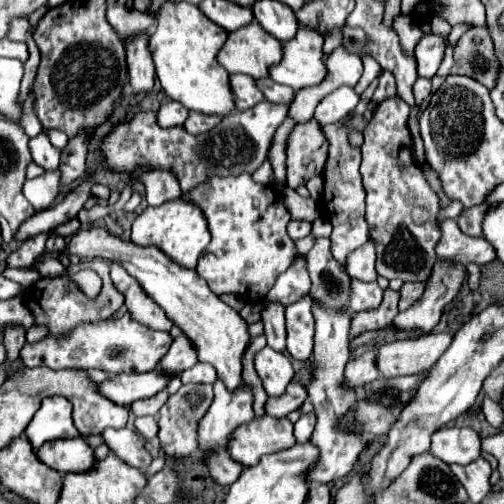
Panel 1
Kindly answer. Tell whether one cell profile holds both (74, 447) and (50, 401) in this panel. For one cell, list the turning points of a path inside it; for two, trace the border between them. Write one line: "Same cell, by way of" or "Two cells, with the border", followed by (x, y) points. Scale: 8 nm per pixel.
Two cells, with the border (38, 450), (44, 443), (47, 443), (49, 440), (80, 437)

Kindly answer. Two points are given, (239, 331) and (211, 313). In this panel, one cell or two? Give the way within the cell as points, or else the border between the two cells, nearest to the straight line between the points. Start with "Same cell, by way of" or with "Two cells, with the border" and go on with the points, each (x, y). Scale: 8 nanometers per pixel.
Same cell, by way of (229, 321)

